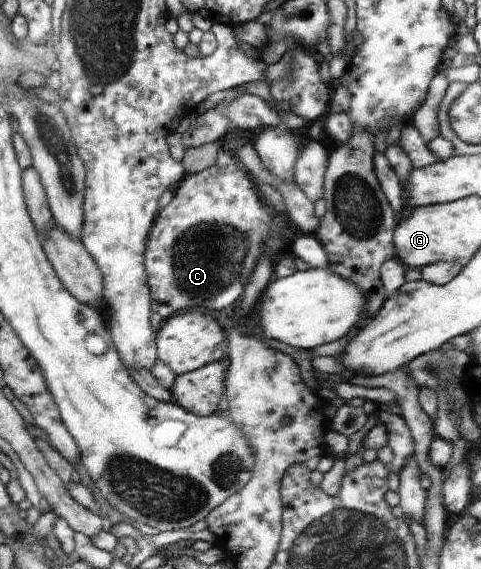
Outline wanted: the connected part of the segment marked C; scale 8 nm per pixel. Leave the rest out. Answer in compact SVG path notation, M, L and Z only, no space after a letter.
M241 163L226 167L216 165L194 174L186 174L174 189L170 203L157 212L146 241L145 268L152 301L166 303L176 311L182 309L218 310L241 299L244 285L256 267L258 257L264 251L274 251L276 256L283 252L280 231L293 228L287 213L276 211L254 190L254 181L247 175Z

